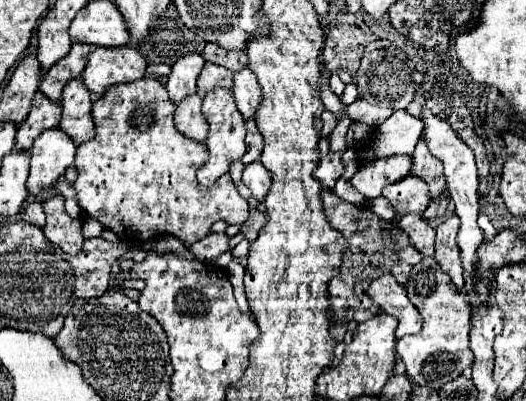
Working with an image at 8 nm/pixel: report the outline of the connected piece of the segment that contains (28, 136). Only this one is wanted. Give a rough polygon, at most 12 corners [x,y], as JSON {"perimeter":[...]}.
{"perimeter":[[40,91],[28,119],[18,127],[16,147],[28,151],[34,139],[60,125],[62,107]]}

